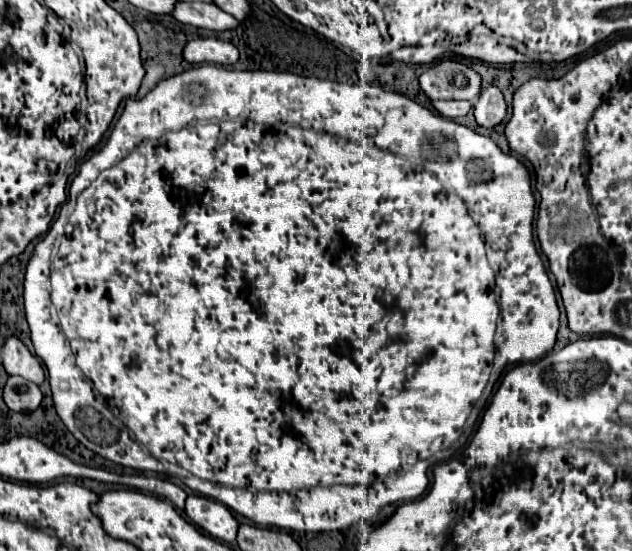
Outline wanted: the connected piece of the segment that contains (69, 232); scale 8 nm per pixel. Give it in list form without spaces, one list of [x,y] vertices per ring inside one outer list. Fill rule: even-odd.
[[[214,64],[197,65],[197,67],[191,67],[183,73],[179,73],[179,75],[171,75],[171,77],[161,79],[157,83],[157,87],[153,91],[149,91],[143,99],[127,99],[125,109],[123,109],[119,121],[115,123],[107,143],[97,153],[93,153],[85,163],[81,163],[79,173],[69,187],[69,199],[61,207],[59,219],[53,223],[49,233],[43,237],[43,241],[39,241],[35,245],[35,251],[27,263],[23,297],[25,297],[27,323],[31,329],[31,341],[35,347],[35,355],[39,359],[43,359],[43,363],[49,371],[49,381],[51,381],[53,403],[55,403],[57,415],[61,417],[65,427],[75,435],[75,439],[81,441],[87,449],[91,449],[103,457],[109,457],[111,461],[115,461],[123,467],[133,467],[133,469],[141,469],[141,471],[153,471],[151,457],[147,457],[147,453],[153,455],[155,459],[159,459],[163,465],[173,463],[177,467],[183,467],[183,471],[187,471],[185,473],[187,477],[183,477],[183,483],[187,487],[191,487],[193,491],[199,491],[199,494],[205,495],[205,497],[221,501],[229,509],[245,515],[247,519],[251,519],[253,523],[263,525],[263,527],[279,527],[279,529],[309,531],[309,533],[346,530],[351,525],[357,525],[363,519],[377,517],[377,513],[389,503],[411,501],[411,499],[419,497],[429,483],[429,479],[427,479],[428,467],[449,460],[453,456],[455,447],[451,446],[451,443],[461,446],[467,442],[468,438],[463,438],[463,423],[467,421],[467,417],[473,409],[473,403],[481,397],[481,393],[487,385],[487,379],[491,375],[493,357],[495,357],[497,319],[501,319],[499,321],[501,331],[497,335],[499,355],[509,365],[537,361],[553,349],[557,327],[559,327],[560,310],[557,299],[555,299],[555,291],[553,291],[547,271],[543,267],[543,261],[541,261],[541,257],[535,249],[535,243],[533,243],[533,215],[535,215],[535,199],[533,199],[533,191],[531,191],[529,171],[517,157],[503,153],[489,137],[479,135],[461,123],[455,123],[451,119],[431,113],[429,109],[425,109],[417,101],[409,99],[407,95],[385,91],[377,85],[367,85],[367,83],[335,83],[335,81],[323,81],[323,79],[315,79],[315,77],[301,77],[301,75],[293,75],[293,73],[237,71],[237,69],[217,67]],[[55,245],[59,245],[59,251],[57,251],[57,255],[53,259],[53,267],[51,267],[51,251]],[[347,485],[367,485],[367,489],[353,489]]]

